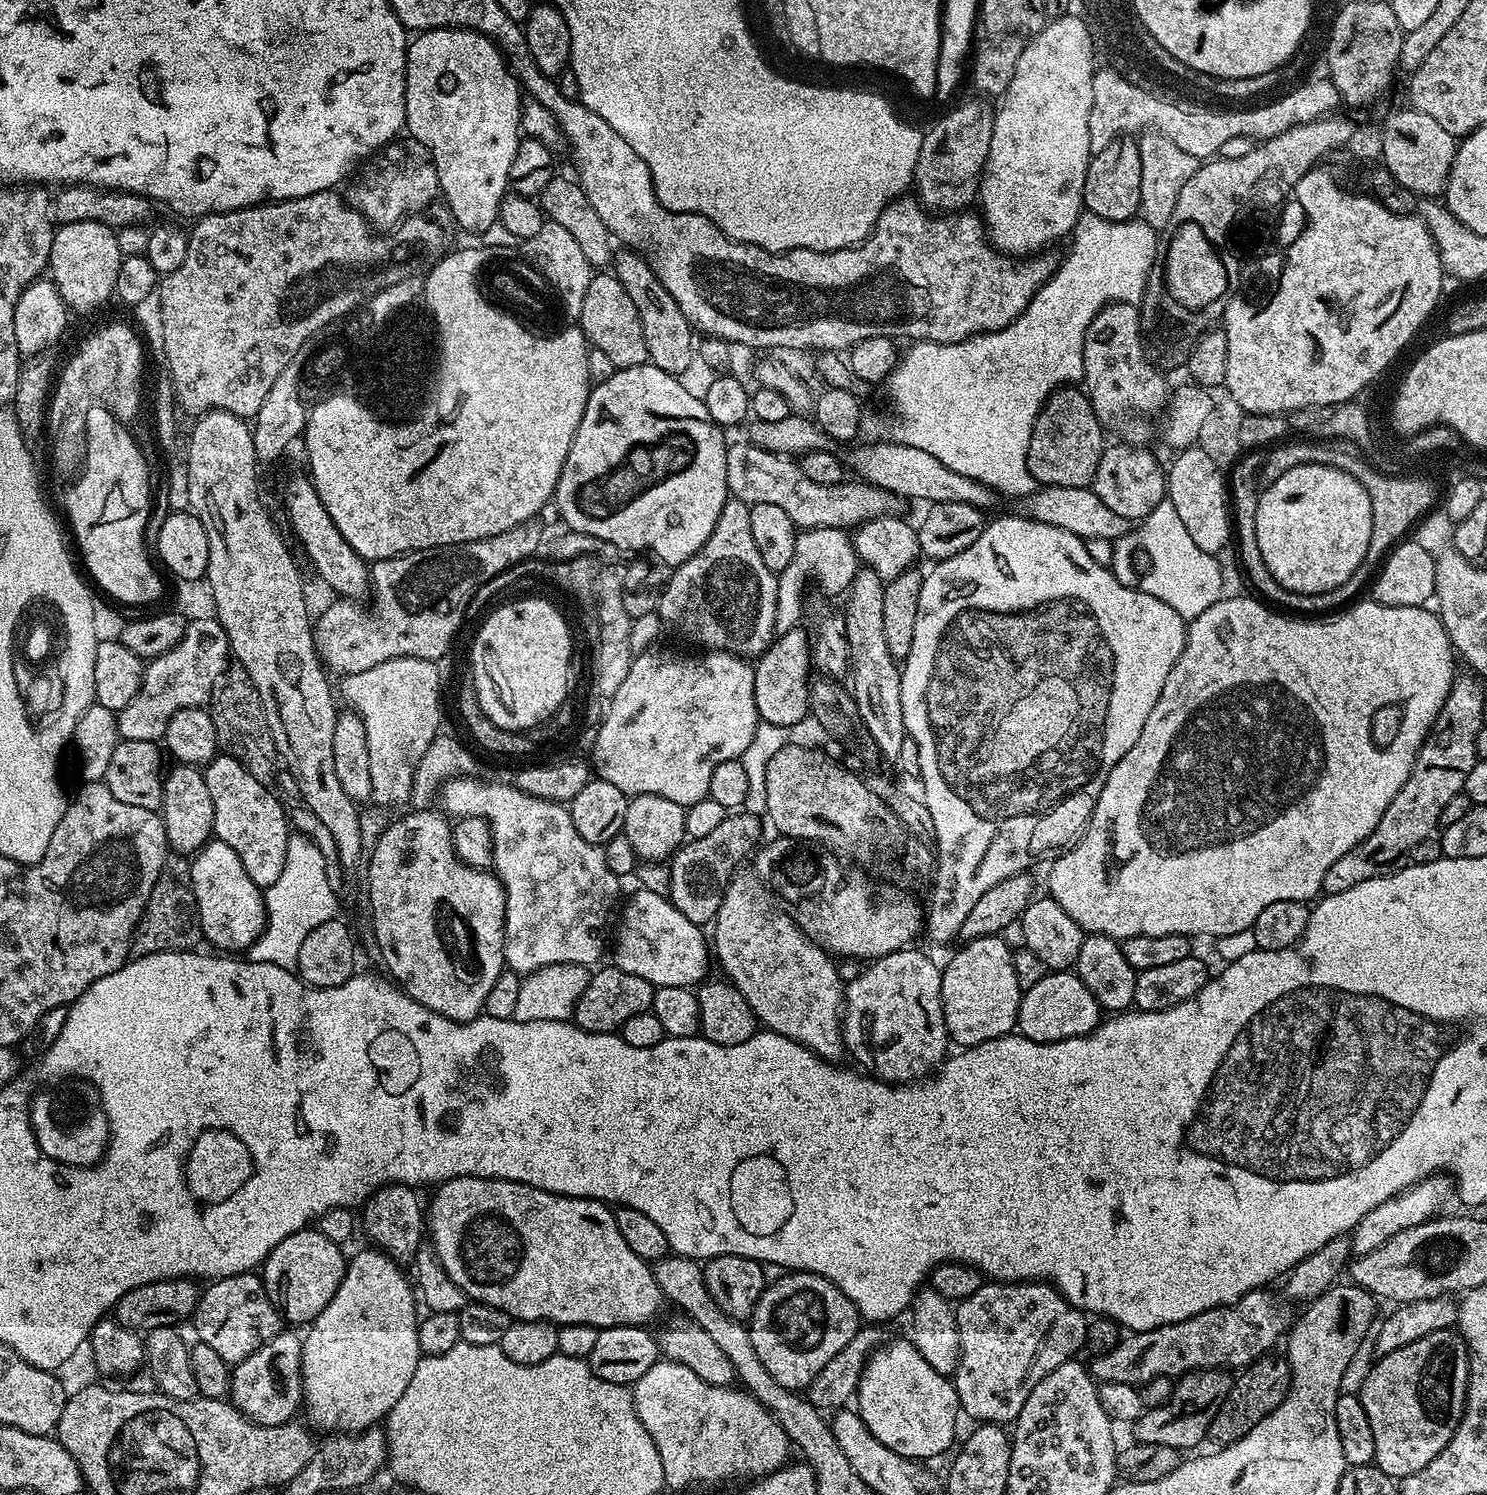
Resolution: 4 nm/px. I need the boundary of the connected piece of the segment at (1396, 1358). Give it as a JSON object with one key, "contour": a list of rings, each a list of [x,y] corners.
{"contour":[[[1447,1328],[1426,1334],[1426,1338],[1418,1338],[1418,1342],[1410,1342],[1410,1346],[1402,1346],[1375,1362],[1358,1389],[1362,1410],[1366,1410],[1366,1418],[1370,1418],[1370,1427],[1374,1429],[1374,1462],[1386,1474],[1397,1478],[1414,1474],[1414,1470],[1422,1470],[1422,1466],[1442,1454],[1462,1422],[1470,1374],[1468,1347],[1459,1331]]]}

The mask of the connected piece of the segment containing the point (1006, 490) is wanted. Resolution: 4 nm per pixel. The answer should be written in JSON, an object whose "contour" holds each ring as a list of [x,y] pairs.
{"contour":[[[1087,210],[1080,213],[1078,222],[1071,237],[1072,249],[1068,257],[1059,261],[1058,267],[1052,277],[1040,287],[1034,294],[1034,298],[1026,306],[1026,310],[1010,326],[1006,326],[997,332],[981,332],[978,336],[971,336],[969,340],[963,340],[957,344],[935,344],[929,340],[922,340],[911,345],[908,353],[901,355],[896,361],[896,369],[886,381],[888,396],[892,399],[892,408],[896,411],[896,417],[892,420],[891,443],[905,444],[918,450],[926,450],[926,454],[934,454],[942,466],[950,466],[950,470],[956,470],[966,478],[974,478],[982,482],[993,493],[1004,496],[1020,496],[1027,498],[1037,491],[1038,485],[1033,476],[1026,471],[1026,453],[1030,446],[1030,434],[1032,427],[1028,425],[1028,348],[1084,348],[1086,342],[1086,330],[1088,323],[1094,322],[1094,318],[1108,304],[1135,304],[1139,305],[1144,298],[1144,288],[1147,285],[1148,275],[1151,273],[1158,259],[1156,253],[1157,229],[1144,223],[1143,219],[1133,218],[1122,222],[1110,222],[1106,218],[1098,218],[1098,214]]]}

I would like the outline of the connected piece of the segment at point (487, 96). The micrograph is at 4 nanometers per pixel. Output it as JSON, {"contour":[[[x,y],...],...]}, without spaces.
{"contour":[[[431,28],[429,32],[421,32],[411,37],[408,53],[406,54],[406,132],[409,137],[422,146],[430,154],[434,166],[438,170],[438,182],[440,183],[440,196],[448,203],[448,208],[456,218],[457,224],[464,232],[488,232],[493,227],[497,227],[500,218],[500,204],[509,191],[510,185],[508,175],[510,174],[510,162],[514,162],[514,154],[518,154],[518,146],[522,139],[520,130],[520,114],[522,111],[522,89],[520,81],[509,68],[504,53],[489,36],[483,36],[480,32],[475,32],[469,28]]]}

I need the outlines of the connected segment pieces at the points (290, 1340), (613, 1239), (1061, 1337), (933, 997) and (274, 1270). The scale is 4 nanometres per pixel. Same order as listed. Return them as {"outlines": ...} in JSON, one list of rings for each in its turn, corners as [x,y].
{"outlines":[[[[281,1330],[270,1342],[266,1342],[250,1358],[238,1362],[232,1368],[232,1391],[230,1393],[230,1403],[240,1412],[243,1419],[259,1426],[264,1430],[280,1430],[284,1423],[302,1408],[304,1399],[304,1379],[302,1378],[302,1360],[304,1341],[301,1333],[296,1330]]],[[[459,1176],[453,1180],[448,1180],[444,1184],[439,1185],[435,1189],[436,1194],[433,1196],[432,1201],[427,1201],[426,1204],[426,1236],[430,1241],[430,1247],[435,1252],[436,1257],[442,1262],[442,1266],[446,1270],[446,1274],[450,1278],[450,1282],[454,1282],[468,1295],[469,1301],[478,1304],[489,1304],[498,1310],[502,1310],[506,1314],[510,1314],[517,1320],[547,1320],[557,1326],[562,1324],[585,1324],[586,1326],[594,1326],[595,1328],[613,1328],[614,1326],[634,1326],[635,1324],[641,1326],[651,1325],[651,1320],[655,1318],[660,1312],[660,1307],[665,1307],[666,1301],[664,1295],[660,1292],[658,1282],[654,1278],[652,1268],[643,1260],[638,1258],[638,1254],[634,1254],[634,1250],[630,1250],[630,1246],[626,1246],[626,1241],[623,1240],[622,1234],[618,1231],[616,1225],[616,1213],[609,1205],[605,1204],[602,1200],[579,1200],[573,1196],[555,1196],[546,1190],[538,1190],[534,1186],[526,1186],[518,1182],[510,1182],[509,1180],[491,1180],[490,1178],[478,1178],[477,1176]]],[[[986,1282],[970,1298],[955,1305],[960,1331],[960,1361],[954,1373],[960,1410],[973,1422],[1011,1425],[1022,1414],[1026,1398],[1050,1370],[1058,1370],[1062,1362],[1073,1359],[1076,1351],[1085,1347],[1090,1320],[1081,1309],[1075,1308],[1061,1292],[1048,1282]]],[[[909,946],[907,948],[900,948],[896,952],[891,952],[885,956],[881,956],[878,960],[871,961],[859,975],[855,976],[853,980],[847,981],[844,990],[844,1046],[847,1055],[852,1055],[853,1058],[861,1064],[857,1064],[861,1069],[867,1070],[878,1080],[885,1080],[887,1084],[910,1084],[925,1079],[925,1077],[935,1072],[936,1069],[944,1063],[950,1052],[950,1041],[948,1038],[948,1031],[946,1030],[946,1018],[944,1017],[944,1011],[942,1010],[941,971],[942,968],[939,963],[936,965],[926,953],[919,952],[919,950],[916,949],[916,946]]],[[[312,1226],[290,1234],[290,1238],[282,1238],[282,1242],[272,1248],[271,1254],[262,1265],[264,1289],[281,1317],[287,1323],[288,1320],[292,1323],[289,1325],[311,1325],[312,1321],[318,1318],[318,1314],[326,1310],[330,1298],[334,1298],[344,1277],[344,1251],[341,1245],[330,1242],[326,1234],[316,1231]]]]}

